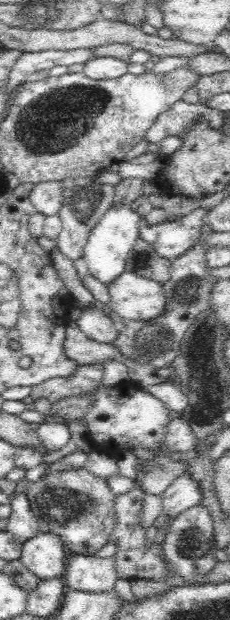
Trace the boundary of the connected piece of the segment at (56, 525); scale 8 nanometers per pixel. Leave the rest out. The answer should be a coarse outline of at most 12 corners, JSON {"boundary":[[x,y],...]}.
{"boundary":[[86,467],[23,490],[39,531],[92,556],[114,528],[115,494]]}

